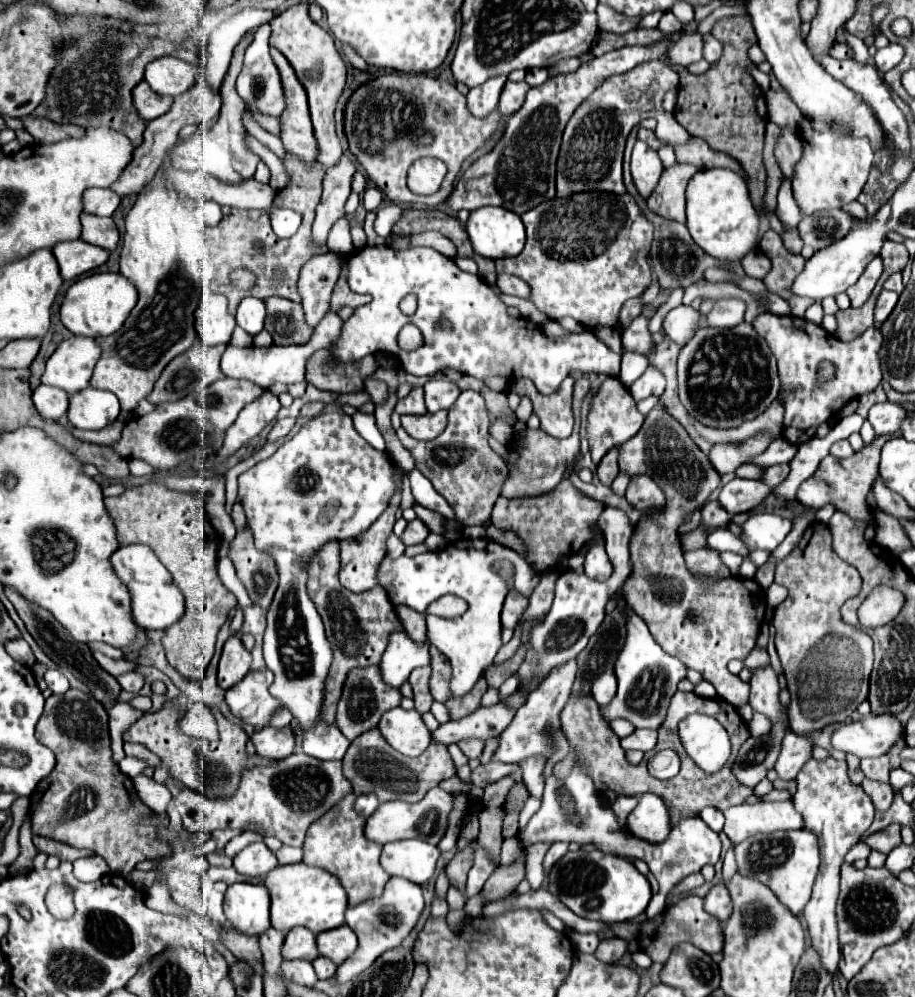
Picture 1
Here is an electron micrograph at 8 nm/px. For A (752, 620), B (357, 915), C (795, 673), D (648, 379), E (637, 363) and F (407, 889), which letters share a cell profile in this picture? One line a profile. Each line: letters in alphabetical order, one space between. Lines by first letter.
A
B F
C
D
E

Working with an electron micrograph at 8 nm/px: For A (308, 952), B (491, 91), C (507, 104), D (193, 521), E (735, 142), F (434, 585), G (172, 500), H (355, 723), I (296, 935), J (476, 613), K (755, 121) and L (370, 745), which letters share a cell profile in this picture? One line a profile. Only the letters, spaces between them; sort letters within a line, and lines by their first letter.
A I
B
C
D G
E K
F J
H
L

